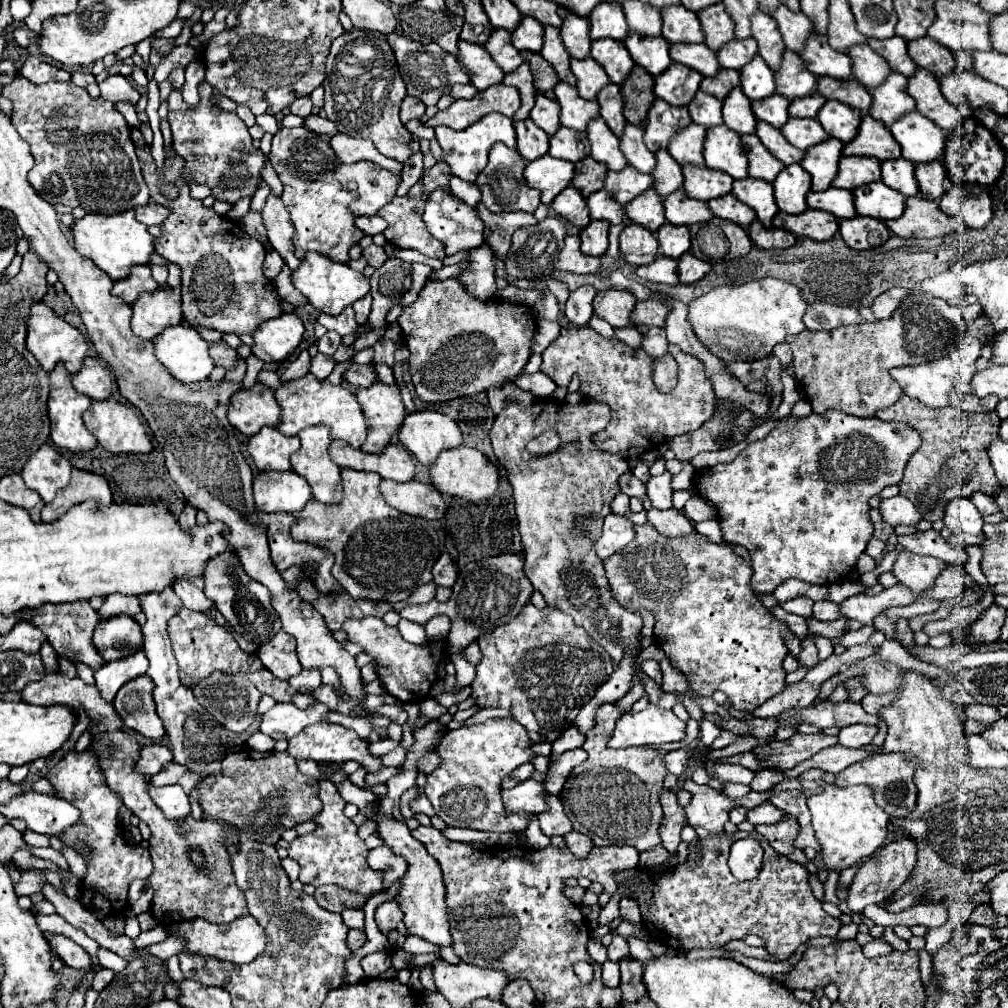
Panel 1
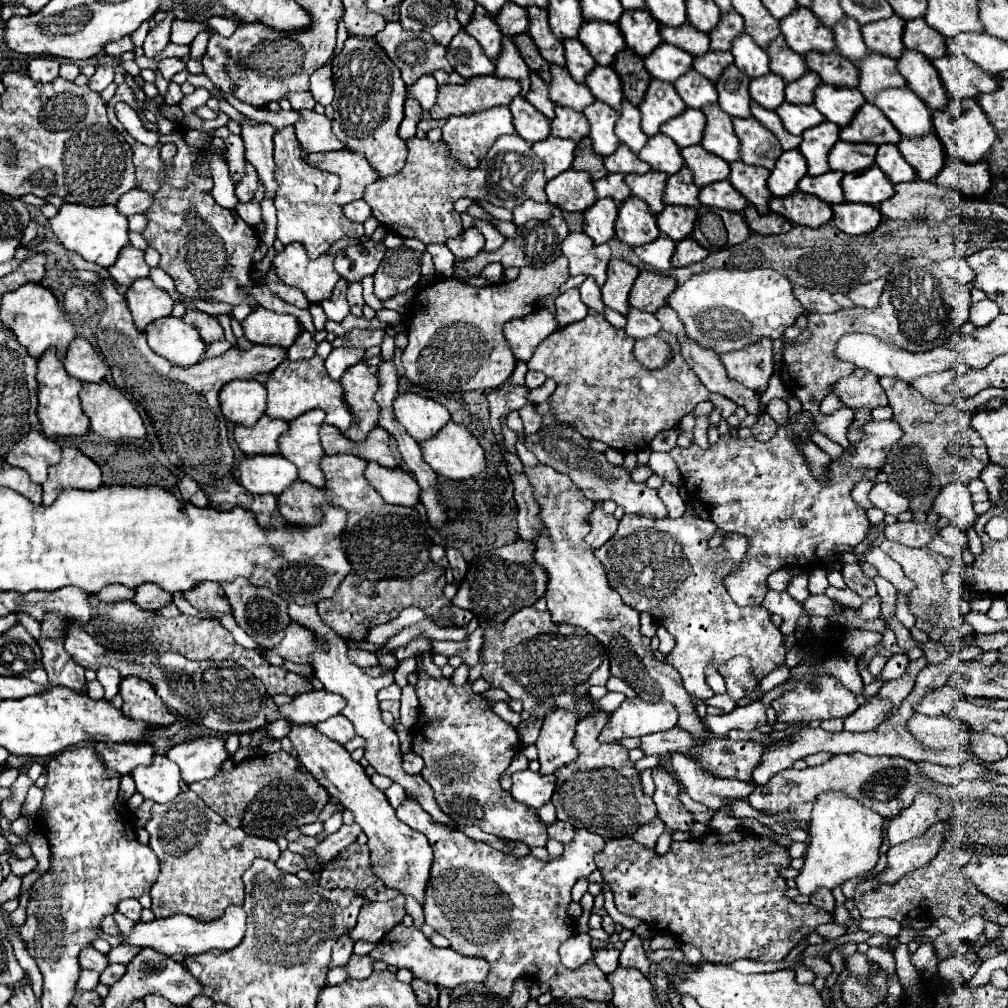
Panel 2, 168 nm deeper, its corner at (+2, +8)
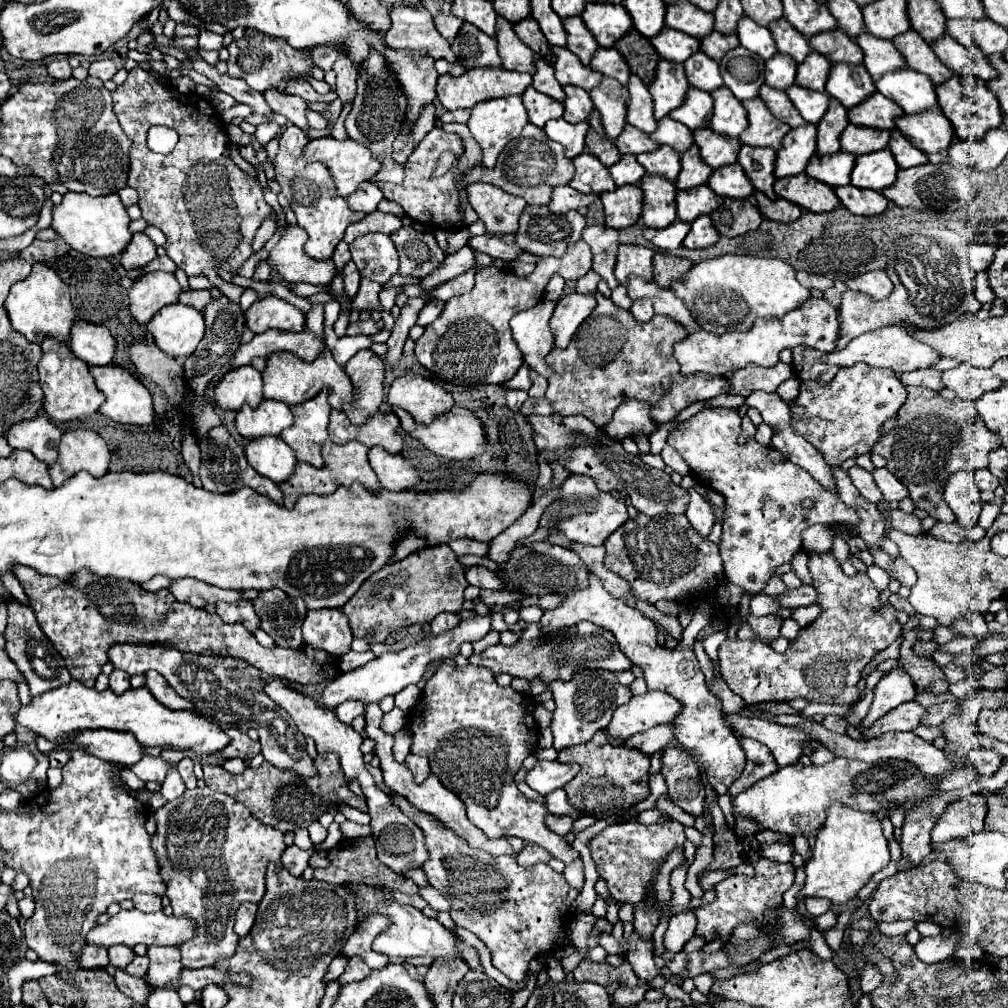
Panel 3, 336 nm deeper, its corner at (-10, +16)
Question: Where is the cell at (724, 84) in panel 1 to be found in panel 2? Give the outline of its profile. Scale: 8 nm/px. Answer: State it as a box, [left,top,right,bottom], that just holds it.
[693,50,733,82]

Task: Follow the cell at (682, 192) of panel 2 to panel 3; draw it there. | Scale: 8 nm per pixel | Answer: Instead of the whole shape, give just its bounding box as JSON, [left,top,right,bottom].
[675,144,711,190]

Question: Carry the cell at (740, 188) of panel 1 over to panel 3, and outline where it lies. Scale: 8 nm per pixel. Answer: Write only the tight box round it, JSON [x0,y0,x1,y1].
[737,146,777,198]

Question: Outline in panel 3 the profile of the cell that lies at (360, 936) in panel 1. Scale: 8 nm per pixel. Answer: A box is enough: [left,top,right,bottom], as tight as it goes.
[327,956,347,982]

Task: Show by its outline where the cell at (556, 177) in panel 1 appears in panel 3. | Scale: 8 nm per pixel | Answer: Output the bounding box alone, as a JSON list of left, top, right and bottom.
[545,118,589,160]

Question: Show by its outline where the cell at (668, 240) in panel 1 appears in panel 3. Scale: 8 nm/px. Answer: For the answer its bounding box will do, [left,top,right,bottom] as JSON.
[675,184,723,224]

